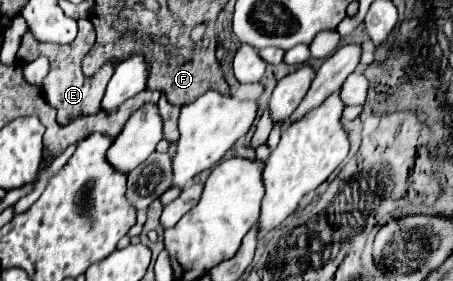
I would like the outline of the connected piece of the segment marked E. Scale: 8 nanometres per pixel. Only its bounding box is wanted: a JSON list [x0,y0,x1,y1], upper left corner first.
[16,18,114,126]

